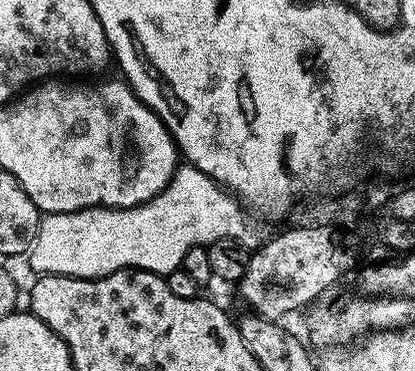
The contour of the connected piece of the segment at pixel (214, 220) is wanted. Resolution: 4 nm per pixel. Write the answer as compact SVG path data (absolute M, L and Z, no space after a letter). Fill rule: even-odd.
M181 164L178 165L176 172L173 174L173 178L167 184L167 188L163 188L163 192L159 192L159 196L155 196L149 202L132 206L126 210L116 210L115 208L107 208L106 206L92 206L89 210L76 210L75 212L63 212L62 214L45 214L41 220L41 227L37 233L37 239L34 240L33 248L27 255L27 261L29 261L30 268L34 270L34 275L37 276L43 274L66 274L67 276L75 276L76 278L105 278L117 270L128 270L130 268L134 270L149 270L152 274L168 276L171 272L181 269L183 256L187 256L187 252L196 246L208 248L215 240L223 240L224 238L239 240L243 245L250 248L260 246L263 241L263 235L261 235L261 230L256 224L258 225L247 213L245 207L228 190L222 188L215 179L207 176L203 172L199 172L199 168L188 164Z

